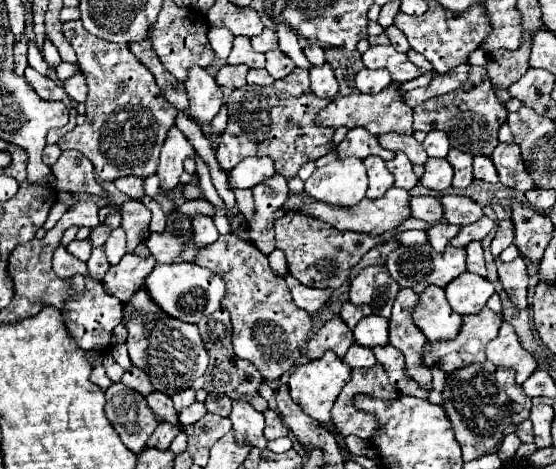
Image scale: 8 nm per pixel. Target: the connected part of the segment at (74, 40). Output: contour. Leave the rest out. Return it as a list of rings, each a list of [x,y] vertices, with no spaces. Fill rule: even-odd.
[[[80,20],[64,22],[62,34],[66,36],[66,40],[72,44],[72,48],[78,54],[78,64],[80,64],[82,74],[88,80],[90,94],[86,100],[86,120],[80,126],[76,126],[72,132],[64,134],[58,142],[58,148],[82,152],[94,164],[94,172],[104,182],[114,182],[122,176],[138,176],[138,178],[152,176],[158,168],[158,156],[160,156],[160,148],[166,140],[168,128],[172,128],[176,124],[176,116],[178,116],[176,108],[172,108],[172,104],[168,104],[168,100],[162,96],[160,88],[156,86],[154,76],[148,72],[148,68],[144,68],[144,64],[140,64],[136,60],[136,56],[132,56],[128,46],[104,42],[104,40],[92,36],[90,32],[84,30]]]

